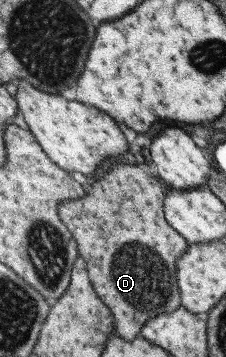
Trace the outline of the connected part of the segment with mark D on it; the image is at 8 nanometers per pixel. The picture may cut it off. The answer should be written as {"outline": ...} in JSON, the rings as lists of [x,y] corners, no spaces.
{"outline":[[[113,163],[86,196],[58,204],[58,216],[78,244],[92,288],[110,308],[116,335],[127,341],[138,336],[146,320],[180,307],[176,259],[188,243],[165,221],[162,199],[163,185],[138,165]]]}

